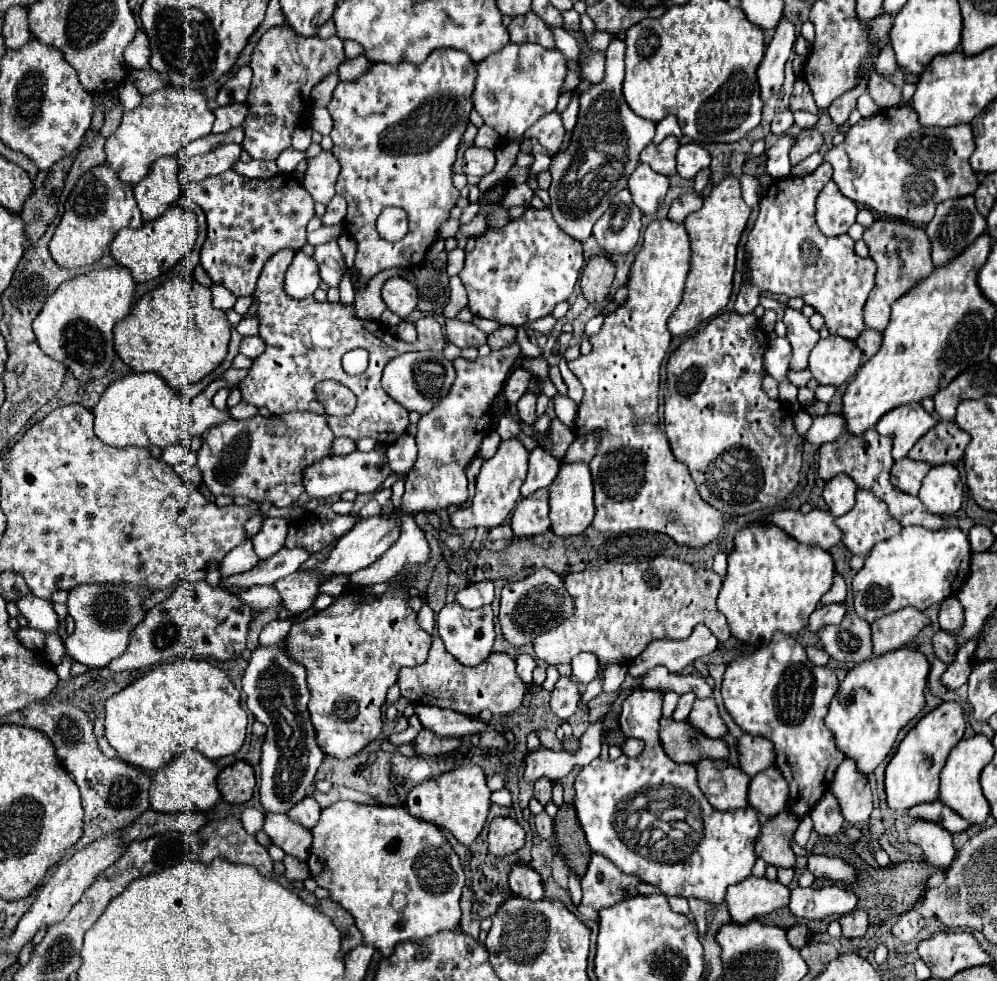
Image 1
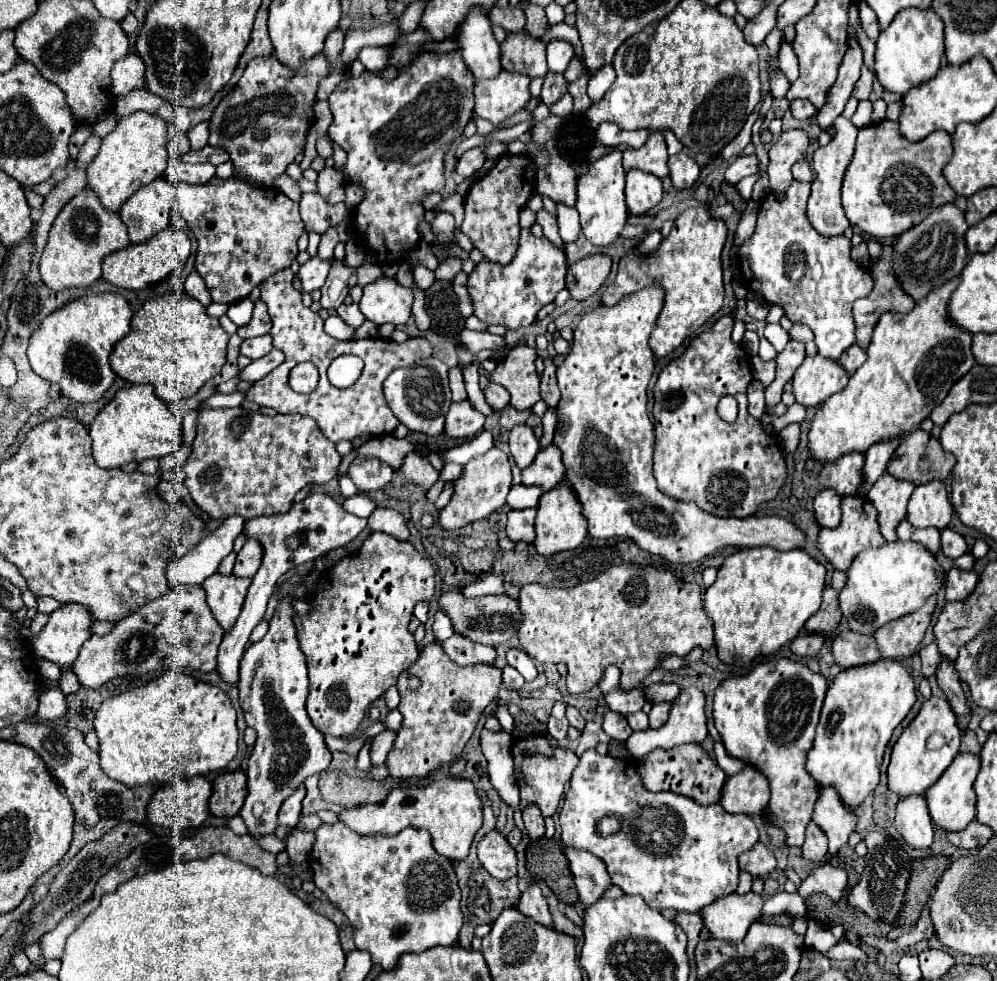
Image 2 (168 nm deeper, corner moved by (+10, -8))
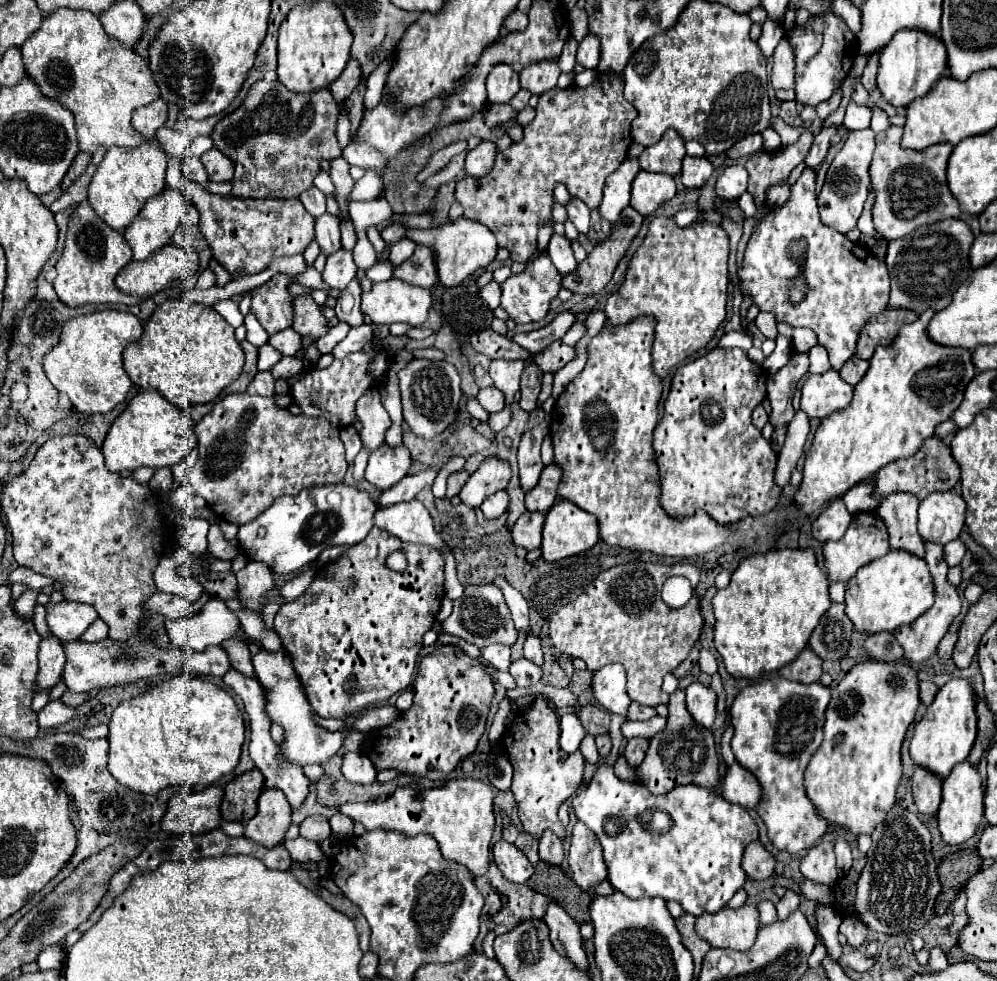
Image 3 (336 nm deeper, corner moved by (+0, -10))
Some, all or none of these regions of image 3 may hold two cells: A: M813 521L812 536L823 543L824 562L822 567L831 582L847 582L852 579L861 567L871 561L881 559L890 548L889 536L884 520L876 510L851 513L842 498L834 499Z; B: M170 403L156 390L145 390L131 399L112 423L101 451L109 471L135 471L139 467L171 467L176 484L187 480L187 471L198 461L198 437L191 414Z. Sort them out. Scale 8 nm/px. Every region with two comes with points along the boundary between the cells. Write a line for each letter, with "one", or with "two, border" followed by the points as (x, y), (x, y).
A: two, border (853, 514), (843, 534), (839, 538), (827, 540), (823, 544)
B: two, border (196, 450), (193, 449), (171, 468)

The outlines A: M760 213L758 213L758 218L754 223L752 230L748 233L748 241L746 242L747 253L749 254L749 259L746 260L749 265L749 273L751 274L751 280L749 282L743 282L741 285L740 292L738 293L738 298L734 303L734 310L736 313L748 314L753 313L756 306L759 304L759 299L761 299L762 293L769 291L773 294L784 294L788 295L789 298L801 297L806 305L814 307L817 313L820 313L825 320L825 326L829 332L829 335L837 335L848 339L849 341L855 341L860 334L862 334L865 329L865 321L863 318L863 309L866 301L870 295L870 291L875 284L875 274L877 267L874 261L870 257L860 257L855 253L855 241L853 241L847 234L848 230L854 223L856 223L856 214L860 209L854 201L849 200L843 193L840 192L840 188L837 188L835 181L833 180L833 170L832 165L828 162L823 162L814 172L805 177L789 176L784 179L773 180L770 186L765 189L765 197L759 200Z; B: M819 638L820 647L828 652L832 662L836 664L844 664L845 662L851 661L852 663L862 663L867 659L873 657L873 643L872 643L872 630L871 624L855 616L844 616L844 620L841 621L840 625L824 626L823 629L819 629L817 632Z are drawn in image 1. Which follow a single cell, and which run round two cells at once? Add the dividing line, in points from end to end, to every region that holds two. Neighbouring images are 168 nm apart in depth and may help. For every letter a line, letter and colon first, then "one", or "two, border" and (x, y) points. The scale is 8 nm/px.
A: two, border (832, 180), (821, 189), (816, 197), (814, 214), (816, 224), (828, 236), (846, 234)
B: one

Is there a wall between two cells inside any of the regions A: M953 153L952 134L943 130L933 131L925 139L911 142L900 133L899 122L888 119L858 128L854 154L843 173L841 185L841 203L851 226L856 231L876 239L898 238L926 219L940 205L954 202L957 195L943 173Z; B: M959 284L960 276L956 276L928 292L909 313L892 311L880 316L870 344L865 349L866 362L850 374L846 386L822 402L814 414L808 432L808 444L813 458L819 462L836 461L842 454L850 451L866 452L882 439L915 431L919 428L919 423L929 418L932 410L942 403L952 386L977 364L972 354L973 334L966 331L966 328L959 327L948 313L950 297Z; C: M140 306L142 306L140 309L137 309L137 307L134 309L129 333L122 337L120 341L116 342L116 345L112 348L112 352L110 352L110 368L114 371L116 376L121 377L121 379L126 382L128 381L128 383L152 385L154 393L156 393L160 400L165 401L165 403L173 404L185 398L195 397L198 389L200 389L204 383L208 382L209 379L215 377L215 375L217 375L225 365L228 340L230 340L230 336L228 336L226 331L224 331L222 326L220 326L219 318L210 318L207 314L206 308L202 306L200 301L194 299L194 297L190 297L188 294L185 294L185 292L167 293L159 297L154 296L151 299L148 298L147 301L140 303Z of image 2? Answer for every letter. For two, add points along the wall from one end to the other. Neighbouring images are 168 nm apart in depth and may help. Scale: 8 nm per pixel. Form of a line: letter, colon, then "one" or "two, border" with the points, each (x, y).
A: one
B: one
C: one

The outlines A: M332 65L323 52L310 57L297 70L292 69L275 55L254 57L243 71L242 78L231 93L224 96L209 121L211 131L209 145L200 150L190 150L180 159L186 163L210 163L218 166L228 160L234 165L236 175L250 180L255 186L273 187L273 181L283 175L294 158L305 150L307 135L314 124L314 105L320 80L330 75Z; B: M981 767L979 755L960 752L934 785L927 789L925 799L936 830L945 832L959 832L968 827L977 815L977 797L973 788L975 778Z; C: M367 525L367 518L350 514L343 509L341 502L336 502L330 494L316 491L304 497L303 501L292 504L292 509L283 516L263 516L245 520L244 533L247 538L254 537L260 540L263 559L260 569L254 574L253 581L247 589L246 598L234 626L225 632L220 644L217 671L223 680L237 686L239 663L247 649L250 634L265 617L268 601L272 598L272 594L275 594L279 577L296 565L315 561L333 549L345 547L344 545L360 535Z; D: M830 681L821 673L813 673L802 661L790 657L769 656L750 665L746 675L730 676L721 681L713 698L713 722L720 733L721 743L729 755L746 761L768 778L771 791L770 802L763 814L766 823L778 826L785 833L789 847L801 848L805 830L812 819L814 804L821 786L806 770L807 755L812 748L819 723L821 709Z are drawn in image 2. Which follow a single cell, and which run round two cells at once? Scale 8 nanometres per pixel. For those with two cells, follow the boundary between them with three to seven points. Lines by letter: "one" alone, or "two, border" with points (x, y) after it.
A: two, border (209, 144), (221, 146), (229, 154), (230, 159)
B: one
C: one
D: one

